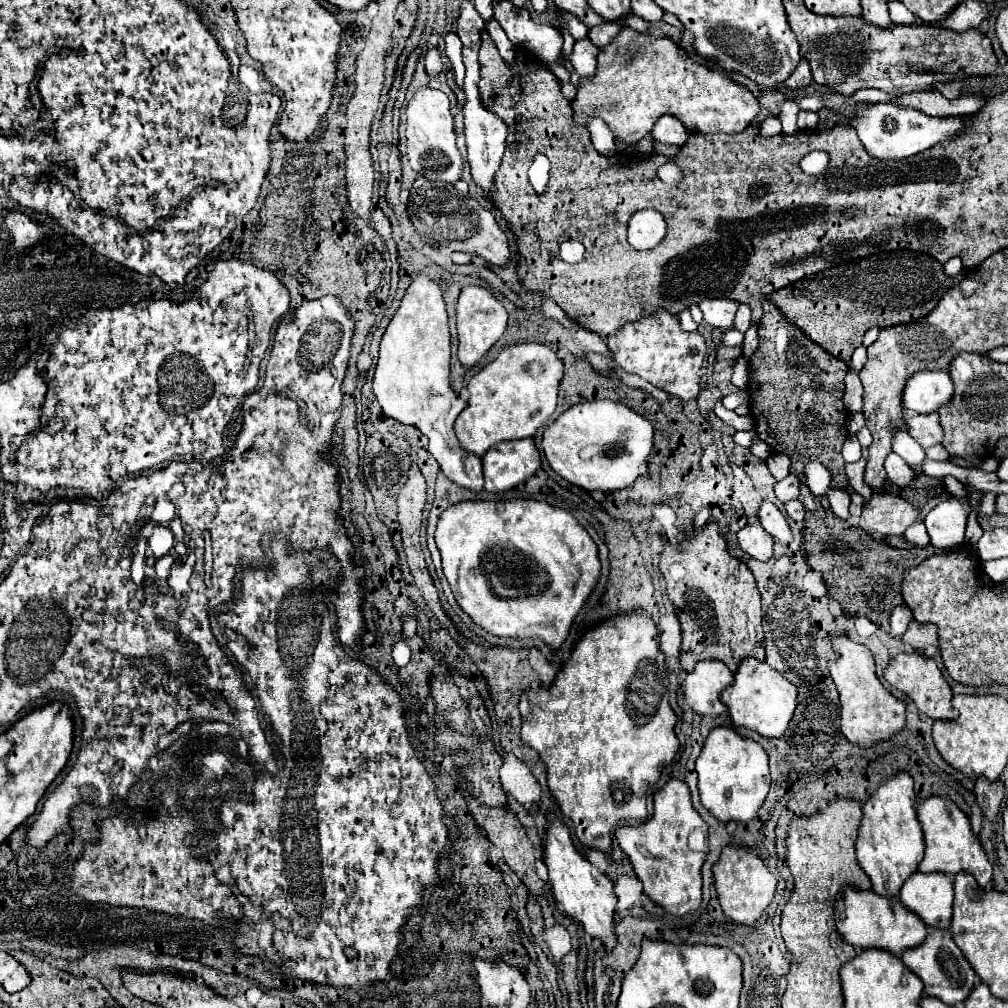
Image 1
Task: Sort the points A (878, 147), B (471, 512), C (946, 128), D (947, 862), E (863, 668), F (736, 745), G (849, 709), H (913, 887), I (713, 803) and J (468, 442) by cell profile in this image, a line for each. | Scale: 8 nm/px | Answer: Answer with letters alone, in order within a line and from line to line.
A C
B
D
E G
F I
H
J

